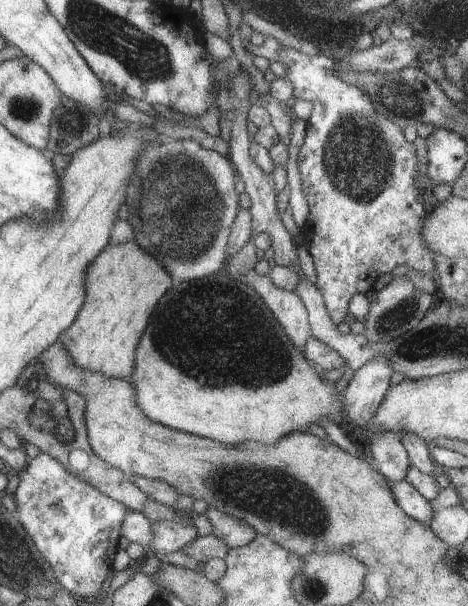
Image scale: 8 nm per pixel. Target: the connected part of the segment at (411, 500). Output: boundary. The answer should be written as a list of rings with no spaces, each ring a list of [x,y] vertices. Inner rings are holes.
[[[406,479],[396,482],[388,481],[388,484],[398,506],[410,518],[429,526],[435,512],[430,506],[429,500]]]

